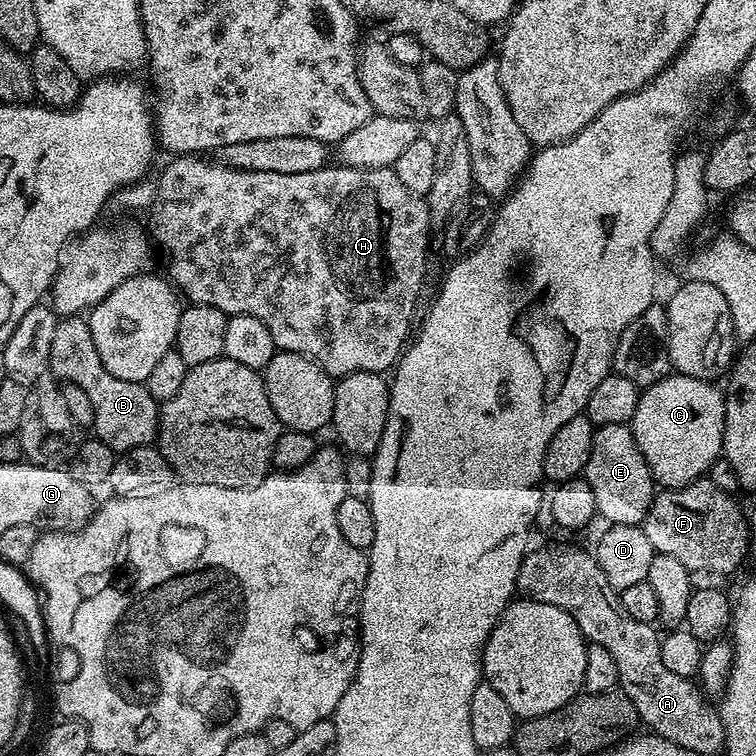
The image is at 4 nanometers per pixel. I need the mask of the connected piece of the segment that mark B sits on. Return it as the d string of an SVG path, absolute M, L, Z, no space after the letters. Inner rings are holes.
M83 315L65 316L59 321L50 347L49 368L57 381L78 386L90 397L94 405L91 431L95 439L105 443L116 454L152 444L157 439L160 431L158 401L148 393L144 384L114 378L114 374L102 366L98 346L94 346L90 326Z

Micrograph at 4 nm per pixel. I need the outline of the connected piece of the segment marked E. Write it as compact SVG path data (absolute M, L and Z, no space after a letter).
M626 424L596 428L590 446L590 458L586 462L582 478L590 486L590 490L594 490L599 519L604 519L608 524L643 525L658 491L650 466L646 466L646 458L642 458L642 450L638 450L638 442L634 442L632 429Z

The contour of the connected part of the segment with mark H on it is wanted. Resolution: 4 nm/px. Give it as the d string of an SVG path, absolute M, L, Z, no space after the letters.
M180 154L169 160L172 161L165 166L164 173L156 180L156 197L152 199L150 209L150 236L159 251L161 248L168 252L167 275L185 301L188 299L188 302L209 304L228 316L258 318L258 322L262 322L262 326L270 330L270 338L274 338L279 351L302 354L322 366L322 370L326 370L326 374L333 378L349 376L355 372L384 374L395 365L413 331L412 311L416 308L416 299L419 298L420 287L424 284L424 271L428 268L430 217L425 197L415 196L413 192L406 190L406 186L402 186L398 174L392 168L325 166L310 174L274 174L267 170L238 170L200 154Z

